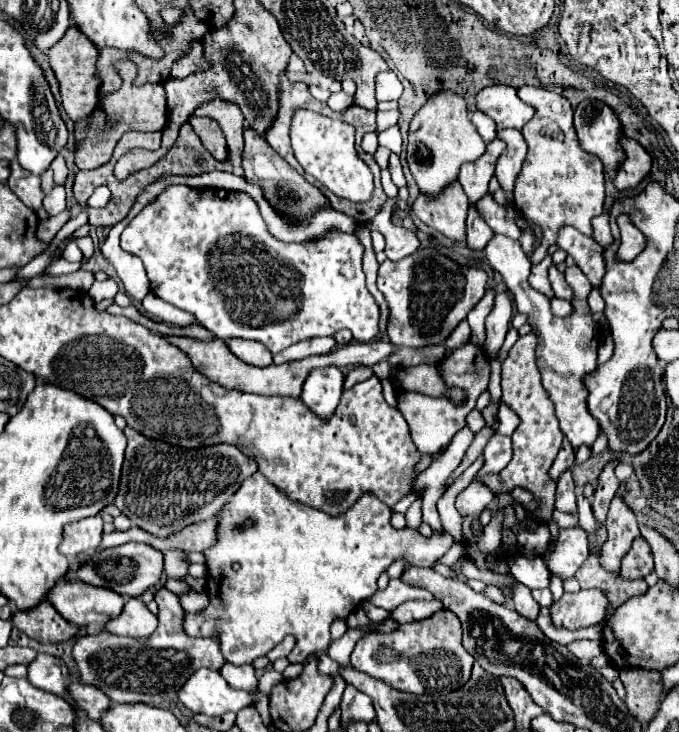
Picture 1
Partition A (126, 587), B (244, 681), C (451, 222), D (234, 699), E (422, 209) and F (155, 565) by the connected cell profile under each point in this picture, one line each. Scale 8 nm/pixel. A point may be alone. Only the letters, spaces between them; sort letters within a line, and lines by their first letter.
A F
B
C E
D

